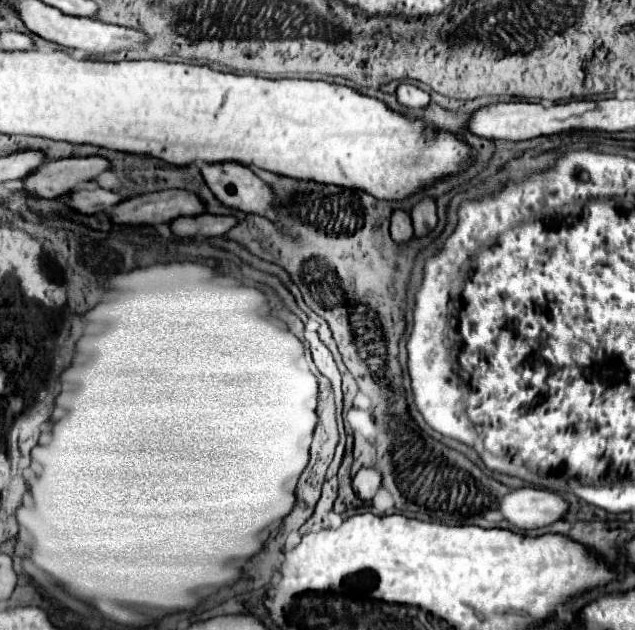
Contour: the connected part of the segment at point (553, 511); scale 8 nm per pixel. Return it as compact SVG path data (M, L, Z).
M522 487L506 493L500 503L500 511L506 521L518 529L536 529L546 527L566 513L568 503L548 491L536 487Z

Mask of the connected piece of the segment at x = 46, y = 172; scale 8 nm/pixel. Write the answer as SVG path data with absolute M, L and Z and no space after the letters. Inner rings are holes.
M68 157L48 161L24 179L24 187L38 197L54 199L68 195L76 187L76 181L92 181L110 169L112 163L104 157Z

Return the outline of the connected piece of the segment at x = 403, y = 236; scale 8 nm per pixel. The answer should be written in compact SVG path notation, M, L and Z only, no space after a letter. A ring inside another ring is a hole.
M394 211L392 217L390 217L390 233L392 233L392 239L396 243L402 243L402 241L408 241L414 231L412 231L412 219L406 211Z

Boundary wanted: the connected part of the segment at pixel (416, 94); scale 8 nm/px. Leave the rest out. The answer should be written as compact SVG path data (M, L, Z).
M402 83L396 93L398 93L398 101L410 109L426 109L430 103L430 95L424 93L422 89L414 87L414 85Z

